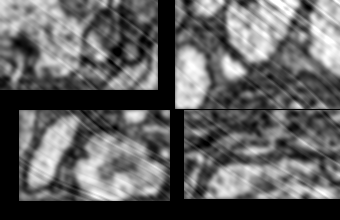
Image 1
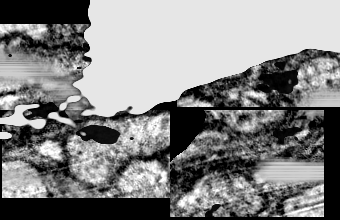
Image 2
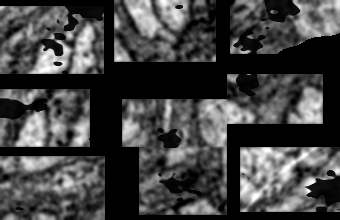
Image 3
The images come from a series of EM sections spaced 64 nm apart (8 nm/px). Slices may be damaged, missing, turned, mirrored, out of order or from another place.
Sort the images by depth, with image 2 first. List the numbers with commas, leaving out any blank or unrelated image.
2, 1, 3

